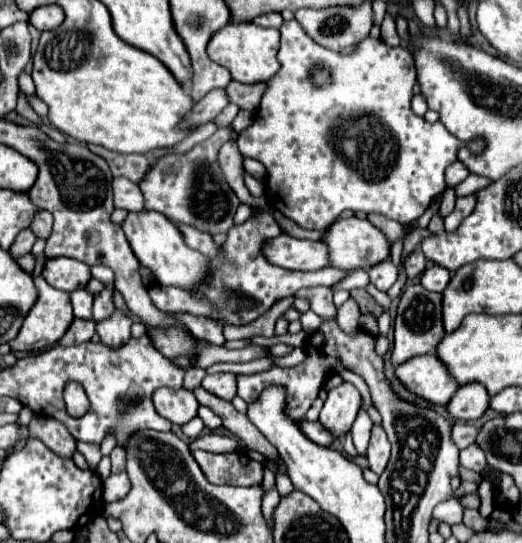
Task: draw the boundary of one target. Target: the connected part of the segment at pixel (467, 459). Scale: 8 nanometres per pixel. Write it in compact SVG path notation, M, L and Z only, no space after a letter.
M470 445L470 447L462 449L462 453L460 453L460 465L464 469L472 469L472 471L476 471L480 475L484 475L484 471L488 469L482 449L478 449L476 445Z

